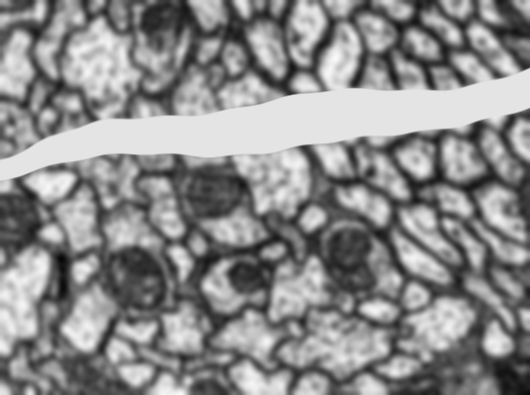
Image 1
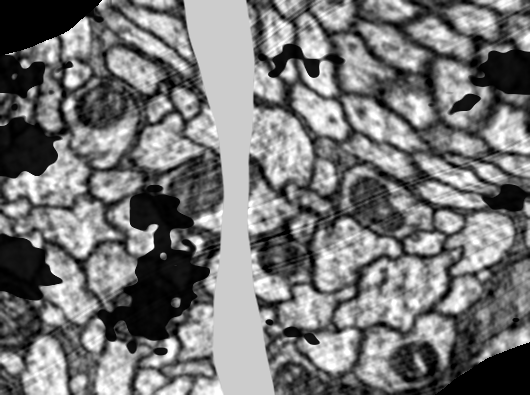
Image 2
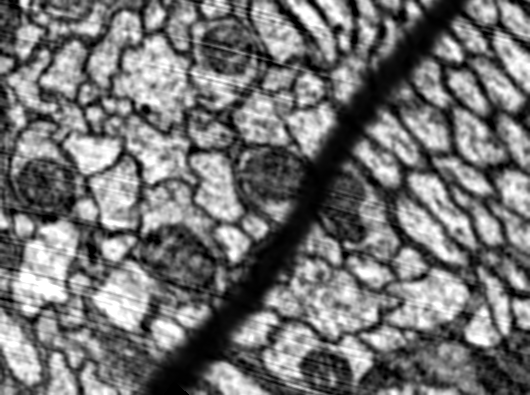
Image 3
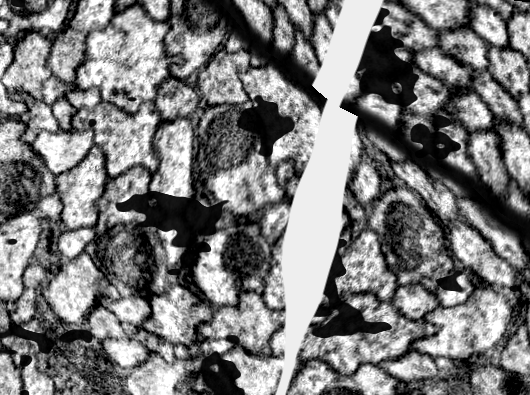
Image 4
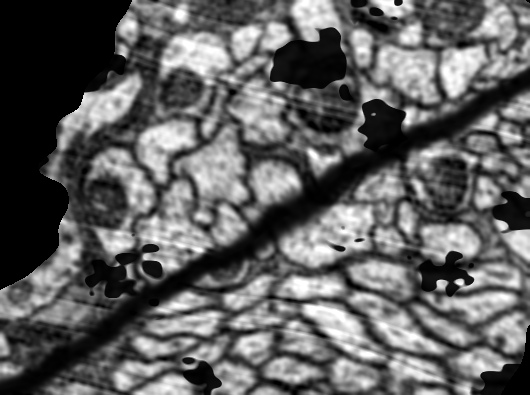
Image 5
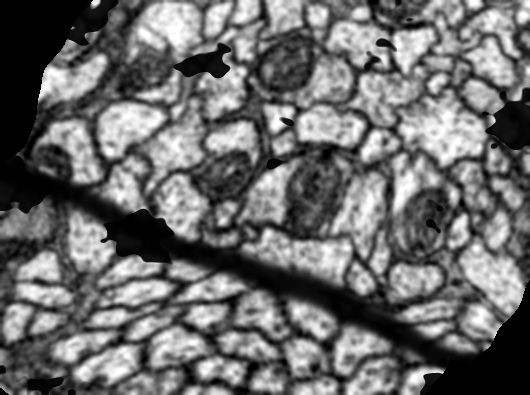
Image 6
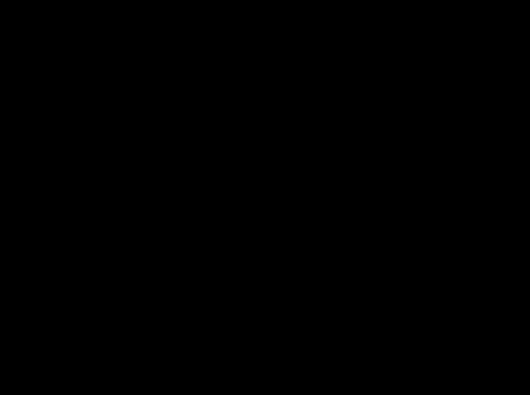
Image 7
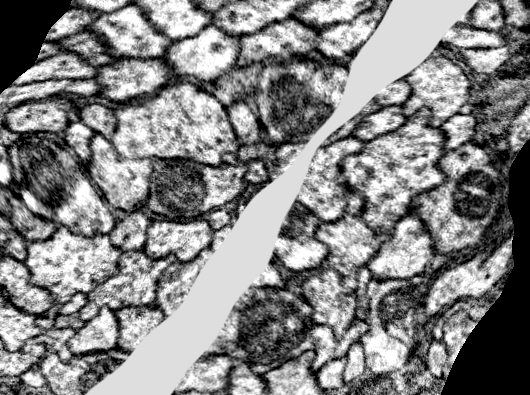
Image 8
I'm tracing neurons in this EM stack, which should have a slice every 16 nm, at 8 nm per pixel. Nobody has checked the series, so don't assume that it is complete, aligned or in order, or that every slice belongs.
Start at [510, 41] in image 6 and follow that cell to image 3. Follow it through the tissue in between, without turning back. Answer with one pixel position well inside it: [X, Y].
[24, 81]

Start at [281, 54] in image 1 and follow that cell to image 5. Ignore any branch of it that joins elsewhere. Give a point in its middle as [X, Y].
[389, 279]

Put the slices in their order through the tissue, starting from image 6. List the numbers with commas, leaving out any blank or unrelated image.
6, 8, 2, 4, 3, 5, 1

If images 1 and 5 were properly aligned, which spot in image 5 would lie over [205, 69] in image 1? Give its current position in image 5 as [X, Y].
[394, 205]

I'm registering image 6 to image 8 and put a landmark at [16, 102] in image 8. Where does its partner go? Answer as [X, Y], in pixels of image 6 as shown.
[437, 298]

